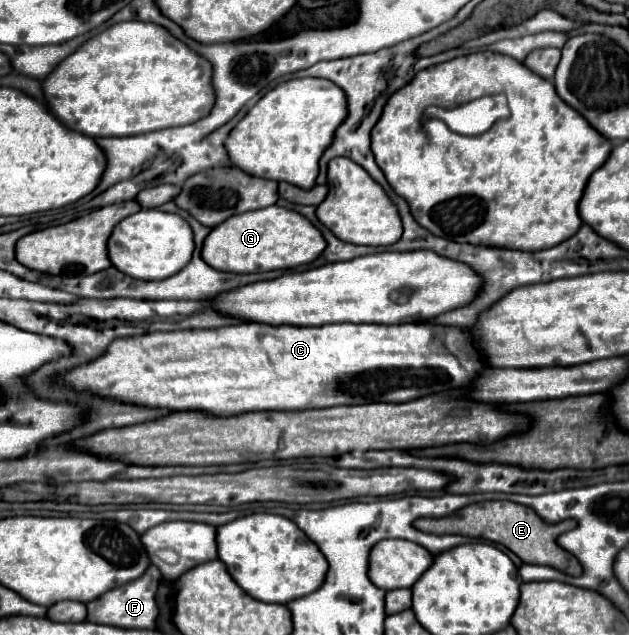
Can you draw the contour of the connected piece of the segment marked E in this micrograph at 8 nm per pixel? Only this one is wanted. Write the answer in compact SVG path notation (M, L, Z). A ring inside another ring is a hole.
M479 502L461 508L457 514L447 516L447 518L421 518L415 522L421 532L431 532L431 534L461 534L467 538L485 538L497 544L503 544L511 552L515 552L525 564L545 564L553 566L565 574L571 576L581 576L581 564L579 560L563 550L557 544L557 538L573 530L577 526L575 520L561 520L555 524L549 524L537 516L537 512L529 506L523 504L513 504L513 502Z

